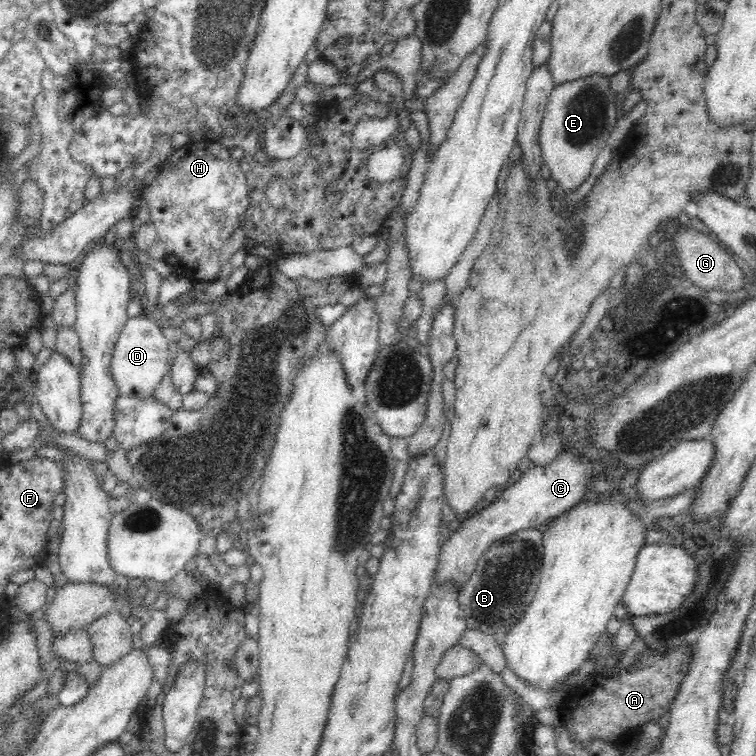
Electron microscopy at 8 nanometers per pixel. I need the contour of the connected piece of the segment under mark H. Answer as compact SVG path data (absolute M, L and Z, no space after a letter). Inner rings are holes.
M212 139L189 142L173 150L159 168L159 173L141 192L141 201L148 206L151 223L157 230L157 240L165 244L164 261L171 271L195 285L205 285L220 278L220 248L236 228L242 226L244 212L250 204L249 184L241 162L232 157L231 146L225 148Z

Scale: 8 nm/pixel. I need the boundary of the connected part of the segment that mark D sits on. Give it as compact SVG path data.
M149 316L129 317L114 344L110 362L110 373L118 387L118 394L139 398L153 396L154 390L169 370L168 347L169 342L164 336L164 329L160 329Z

